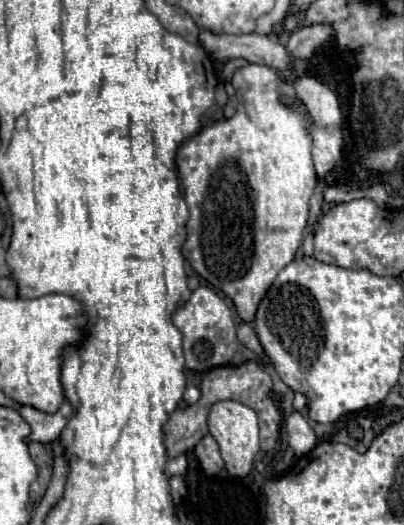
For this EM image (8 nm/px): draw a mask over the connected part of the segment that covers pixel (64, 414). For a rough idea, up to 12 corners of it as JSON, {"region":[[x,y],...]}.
{"region":[[71,404],[55,414],[19,406],[31,428],[27,440],[47,444],[59,438],[71,418]]}

